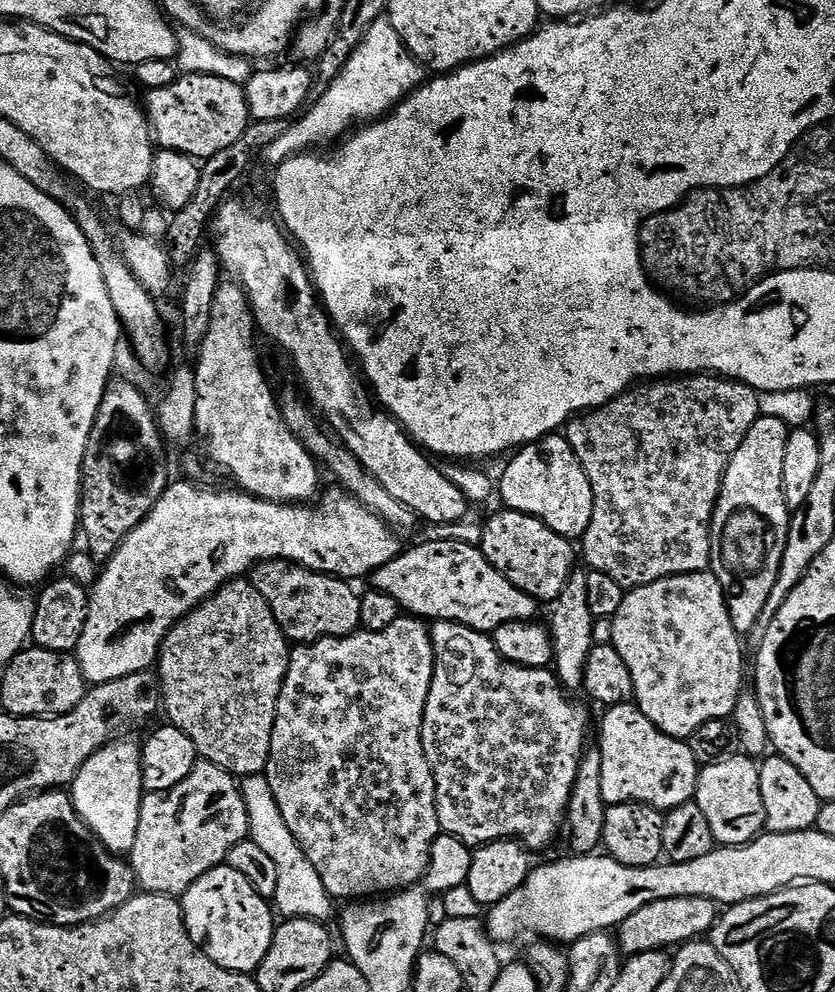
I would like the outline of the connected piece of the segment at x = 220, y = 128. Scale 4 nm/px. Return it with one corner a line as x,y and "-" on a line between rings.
180,74
172,84
149,91
147,96
146,115
153,141
161,149
181,152
197,162
234,146
250,123
243,87
226,78

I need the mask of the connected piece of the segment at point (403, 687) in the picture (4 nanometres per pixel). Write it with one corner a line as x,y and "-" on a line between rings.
401,614
398,622
386,626
386,630
377,632
357,630
349,636
327,636
321,640
313,640
307,646
296,646
291,649
288,673
280,691
278,710
274,718
266,775
270,782
270,790
274,790
274,802
278,802
278,810
282,810
286,826
290,826
290,834
294,834
298,846
302,846
306,858
310,858
314,870
318,870
318,878
322,878
322,886
326,886
328,895
333,901
363,902
405,888
415,888
428,872
432,844
436,837
441,835
436,805
436,783
422,746
422,718
430,694
435,665
436,655
432,649
432,633
429,625
423,619
411,614

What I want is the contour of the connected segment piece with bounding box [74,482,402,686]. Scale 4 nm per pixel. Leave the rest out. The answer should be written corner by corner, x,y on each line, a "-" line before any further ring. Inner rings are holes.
176,482
169,483
168,489
164,491
162,496
158,498
158,502
150,510
148,517
146,517
136,529
125,537
124,541
116,547
115,552
107,557
108,564
99,569
96,577
96,583
90,588
88,594
88,617
86,618
86,626
80,635
80,641
74,653
77,662
80,664
80,669
84,675
85,681
89,685
95,686
97,684
105,684
106,682
114,682
118,678
126,678
135,672
142,672
151,669
157,663
160,655
160,646
163,644
165,638
168,637
168,632
173,625
177,623
183,616
188,615
192,609
201,604
202,601
207,600
212,596
217,589
221,588
224,583
229,580
234,580
243,577
245,573
256,567
261,562
269,560
290,560
294,564
300,564
303,568
309,568
311,572
325,572
327,576
339,576
342,580
349,582
357,582
367,577
369,574
376,571
376,569
386,566
386,562
390,562
399,556
402,551
402,545
395,531
389,528
383,520
370,510
363,508
360,503
347,492
343,490
335,490
336,492
328,492
324,497
319,497
320,504
313,503
311,506
301,506
298,504
275,504
272,500
257,500
255,496
250,496
246,492
239,490
231,490
232,492
215,492
212,488
199,488
196,482
184,482
188,484
176,484

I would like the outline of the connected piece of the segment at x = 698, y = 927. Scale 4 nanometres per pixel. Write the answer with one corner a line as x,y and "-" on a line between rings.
666,898
662,902
650,902
650,906
642,906
642,910
630,914
630,918
626,918
626,922
615,929
614,939
625,957
637,956
643,952
672,950
703,937
700,936
703,932
704,935
711,933
717,919
718,906
713,900

